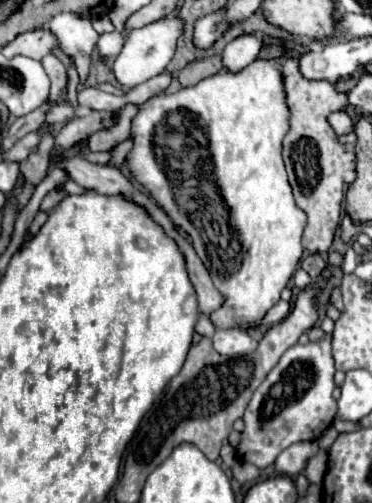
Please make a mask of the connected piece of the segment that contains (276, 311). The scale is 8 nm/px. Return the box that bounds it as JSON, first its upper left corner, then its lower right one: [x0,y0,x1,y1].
[261,300,291,324]

